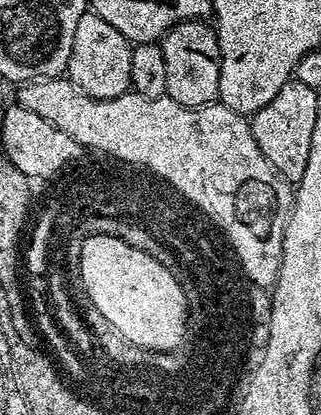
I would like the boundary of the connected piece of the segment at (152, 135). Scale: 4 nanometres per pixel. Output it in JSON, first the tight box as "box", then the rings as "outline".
{"box":[17,77,293,289],"outline":[[[66,77],[58,79],[32,79],[30,83],[18,84],[17,103],[38,117],[43,117],[51,126],[73,137],[83,148],[97,145],[113,151],[119,158],[138,161],[154,169],[171,182],[178,184],[185,199],[195,199],[207,211],[211,211],[219,223],[227,228],[232,243],[238,247],[238,266],[243,267],[246,282],[255,283],[267,289],[274,284],[275,272],[281,265],[283,234],[291,212],[293,187],[283,176],[278,175],[269,165],[265,153],[257,149],[253,141],[251,124],[244,116],[237,114],[221,102],[208,103],[205,107],[186,107],[169,98],[150,99],[128,89],[121,97],[94,99],[81,88],[73,85]]]}

